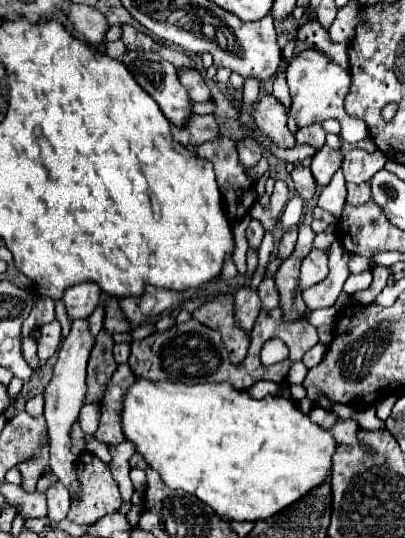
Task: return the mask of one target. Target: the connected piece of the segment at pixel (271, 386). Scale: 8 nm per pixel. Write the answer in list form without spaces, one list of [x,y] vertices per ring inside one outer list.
[[[261,380],[257,381],[251,389],[247,389],[247,393],[249,393],[251,397],[255,397],[255,399],[263,399],[267,393],[269,393],[269,395],[277,393],[277,387],[275,387],[275,383],[271,383],[271,381]]]

